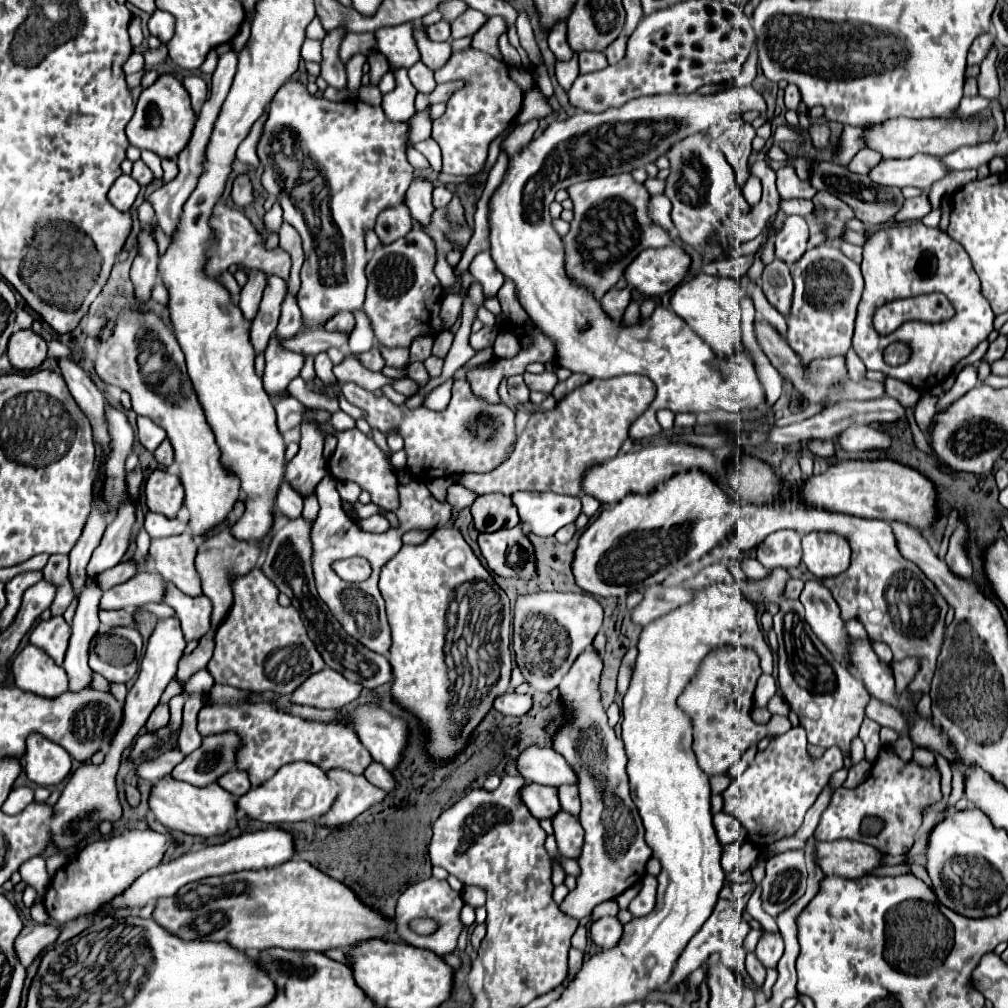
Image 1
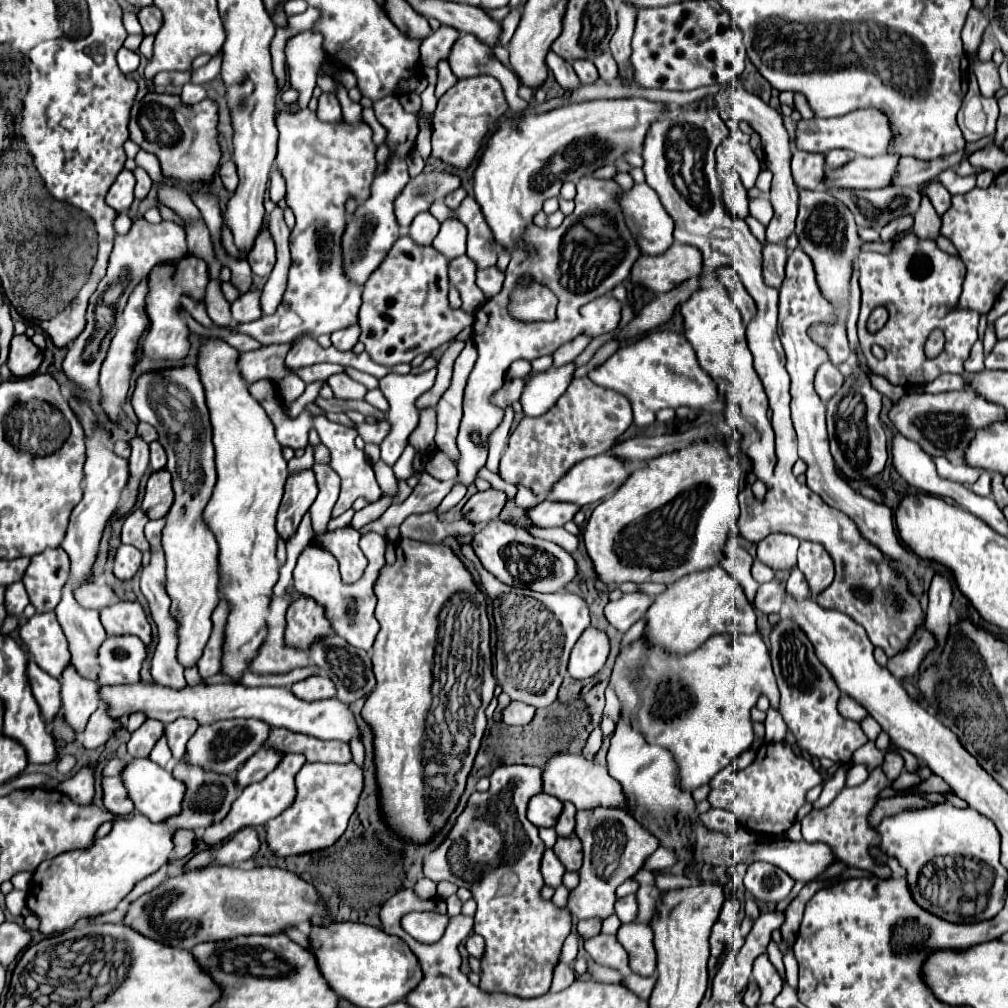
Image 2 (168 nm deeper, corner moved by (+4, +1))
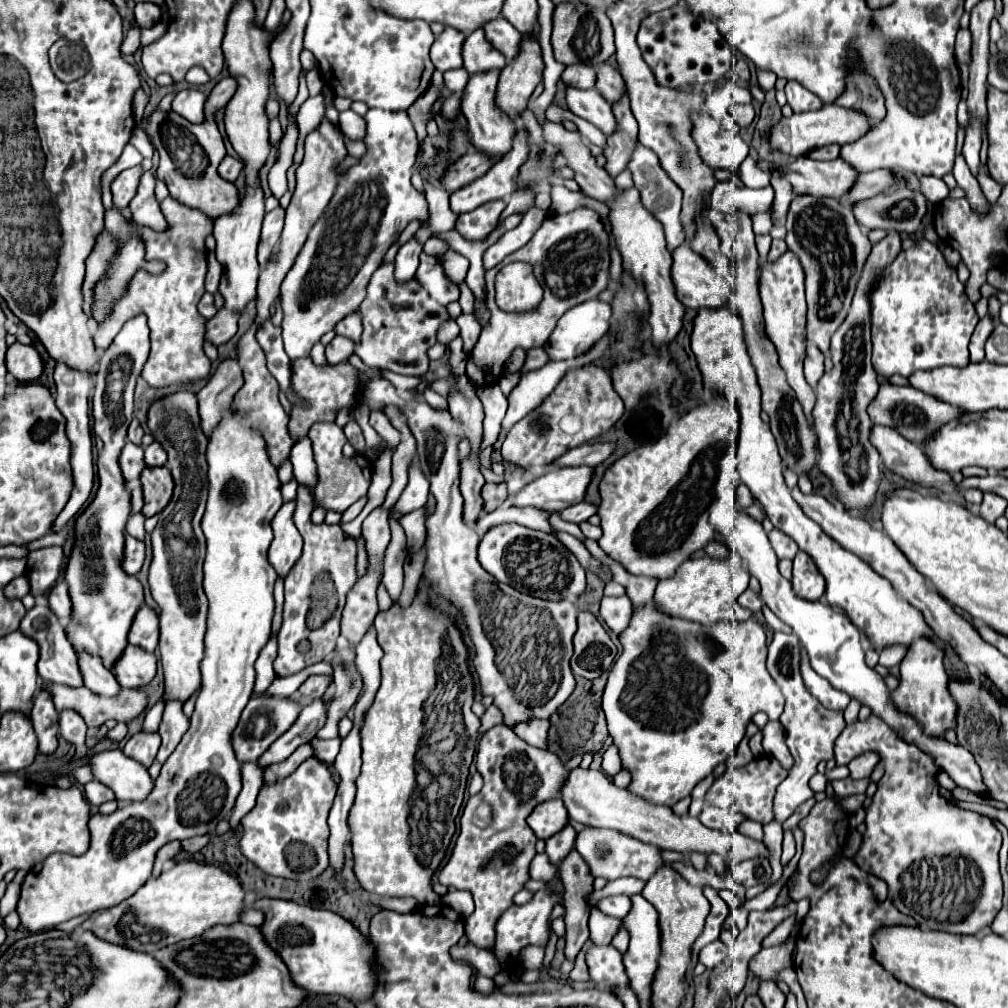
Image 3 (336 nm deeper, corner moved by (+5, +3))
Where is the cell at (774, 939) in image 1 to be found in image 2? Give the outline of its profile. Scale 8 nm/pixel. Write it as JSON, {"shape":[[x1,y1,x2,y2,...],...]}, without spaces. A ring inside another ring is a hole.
{"shape":[[766,954,754,962,752,976,754,976,754,980,758,982,758,988,760,988,760,992,762,992,760,1004,772,1004,774,998,780,994,784,982,780,980,776,968,768,962,768,956,766,956]]}

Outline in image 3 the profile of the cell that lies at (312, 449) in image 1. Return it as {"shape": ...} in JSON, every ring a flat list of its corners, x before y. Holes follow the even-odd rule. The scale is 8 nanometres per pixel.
{"shape":[[295,500,285,502,277,510,277,514,271,522,275,540,269,548,269,562,273,564,277,574,281,574,283,578,289,574,293,564,299,560,301,548,303,548,301,534,297,532,295,524,293,524,293,508,295,508]]}

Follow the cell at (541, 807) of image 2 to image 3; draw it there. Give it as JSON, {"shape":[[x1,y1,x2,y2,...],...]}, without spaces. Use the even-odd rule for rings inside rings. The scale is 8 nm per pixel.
{"shape":[[553,798,553,800,541,802,531,812,531,816,529,816,527,822,533,828,533,832,537,834,537,838,547,840,555,832,559,832,567,824,567,820,569,820,569,816,567,816,567,808,565,808,563,800]]}

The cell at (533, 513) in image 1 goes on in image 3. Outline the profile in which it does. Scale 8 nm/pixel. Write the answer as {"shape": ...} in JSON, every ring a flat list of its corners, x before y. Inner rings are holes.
{"shape":[[581,502,581,504,575,504,575,506,569,506,569,508,561,510,559,516,561,516,563,520,567,520,567,522,579,524,579,522,585,522,589,516,593,516,595,512,597,512,597,508,595,508,593,504]]}

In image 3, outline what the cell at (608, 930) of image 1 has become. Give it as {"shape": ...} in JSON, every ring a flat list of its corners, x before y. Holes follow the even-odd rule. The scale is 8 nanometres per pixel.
{"shape":[[611,944,591,946,587,952,587,966,595,982,609,982,609,984,629,982,625,974,625,966,623,966,623,956]]}

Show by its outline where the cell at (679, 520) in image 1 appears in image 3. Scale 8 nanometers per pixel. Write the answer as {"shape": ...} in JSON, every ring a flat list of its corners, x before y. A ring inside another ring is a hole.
{"shape":[[715,394,709,404,681,416,663,438,649,446,635,448,627,456,619,458,603,476,599,486,601,506,597,516,601,518,603,536,599,546,603,552,621,564,629,574,667,580,677,574,677,568,689,560,697,550,703,550,717,532,709,522,709,510,725,490,733,490,739,482,737,474,737,436,739,436,739,412,733,400,723,394]]}

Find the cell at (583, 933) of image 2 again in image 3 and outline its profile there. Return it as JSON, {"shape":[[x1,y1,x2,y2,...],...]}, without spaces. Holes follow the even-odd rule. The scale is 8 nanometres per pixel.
{"shape":[[573,848,565,860,561,860,559,876,565,888,565,928,567,928,567,946,565,956,575,958,585,940,589,938,589,904,587,894,593,890,593,876,581,854]]}

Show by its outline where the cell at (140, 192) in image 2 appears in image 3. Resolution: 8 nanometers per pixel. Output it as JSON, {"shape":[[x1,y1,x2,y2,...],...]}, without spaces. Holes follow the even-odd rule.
{"shape":[[143,172,139,188,135,198,129,204,131,212,133,212,133,220,141,226,149,226,149,228,157,228,157,232,163,232,165,224,165,216,159,210,159,204,155,202,155,178,151,172]]}

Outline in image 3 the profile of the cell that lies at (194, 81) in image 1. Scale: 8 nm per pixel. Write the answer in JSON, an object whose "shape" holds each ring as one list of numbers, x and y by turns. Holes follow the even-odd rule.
{"shape":[[187,88,177,92,171,108,189,122,203,122,203,104,205,104,205,94,197,88]]}

